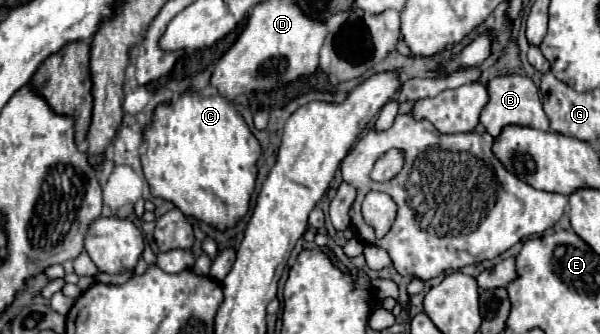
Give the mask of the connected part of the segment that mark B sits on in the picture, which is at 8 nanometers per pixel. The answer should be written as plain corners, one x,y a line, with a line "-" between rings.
506,74
506,76
496,76
488,82
488,104
482,108
480,114
480,124
488,130
490,136
498,136
498,132
508,126
508,124
520,124
520,126
530,126
538,130
548,130
548,118
544,114
538,88
528,76
518,76
518,74

